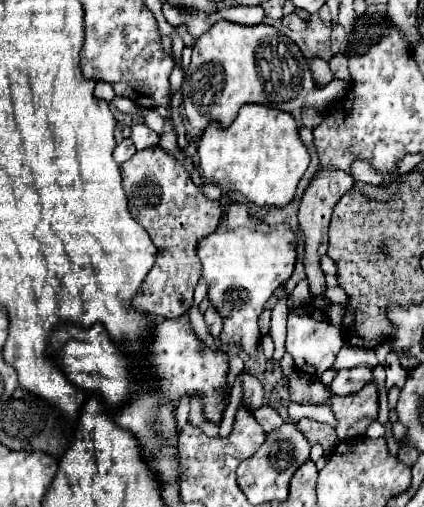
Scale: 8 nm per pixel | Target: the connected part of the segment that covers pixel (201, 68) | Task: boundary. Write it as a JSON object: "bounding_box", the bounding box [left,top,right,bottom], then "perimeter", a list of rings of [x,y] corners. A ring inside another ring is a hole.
{"bounding_box":[181,20,345,132],"perimeter":[[[219,20],[193,46],[193,60],[181,86],[185,100],[183,114],[193,128],[203,132],[211,122],[227,128],[243,104],[263,104],[293,112],[297,108],[329,106],[343,88],[345,84],[335,78],[319,90],[297,44],[275,26],[243,26]]]}

